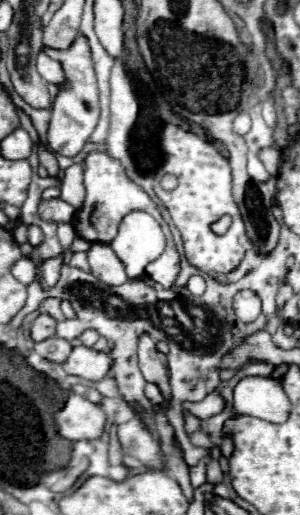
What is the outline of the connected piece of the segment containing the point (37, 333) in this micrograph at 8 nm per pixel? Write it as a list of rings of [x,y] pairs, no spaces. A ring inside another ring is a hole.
[[[40,314],[34,322],[32,322],[32,330],[30,330],[30,336],[34,342],[42,342],[50,336],[56,334],[56,320],[48,314]]]

